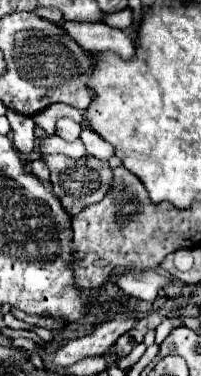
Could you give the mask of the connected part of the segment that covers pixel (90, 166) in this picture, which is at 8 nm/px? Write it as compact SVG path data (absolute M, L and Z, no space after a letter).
M43 155L51 167L51 183L69 215L77 215L87 205L99 203L109 191L109 183L101 179L97 169L111 169L107 161L69 159L65 155Z

